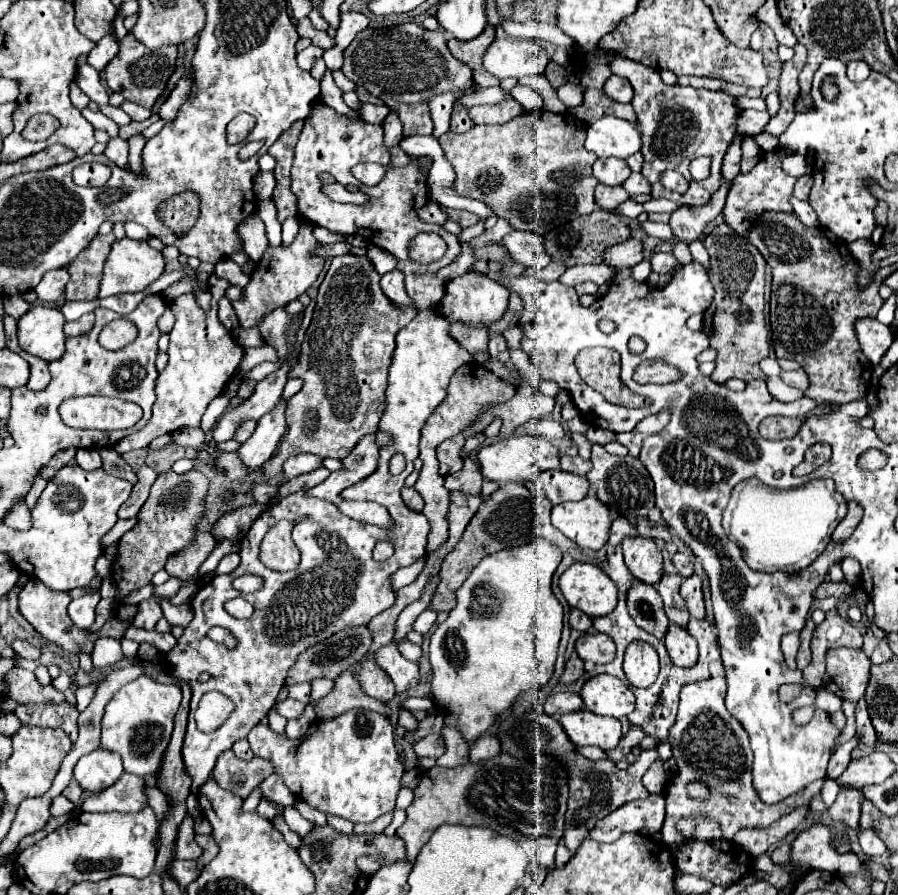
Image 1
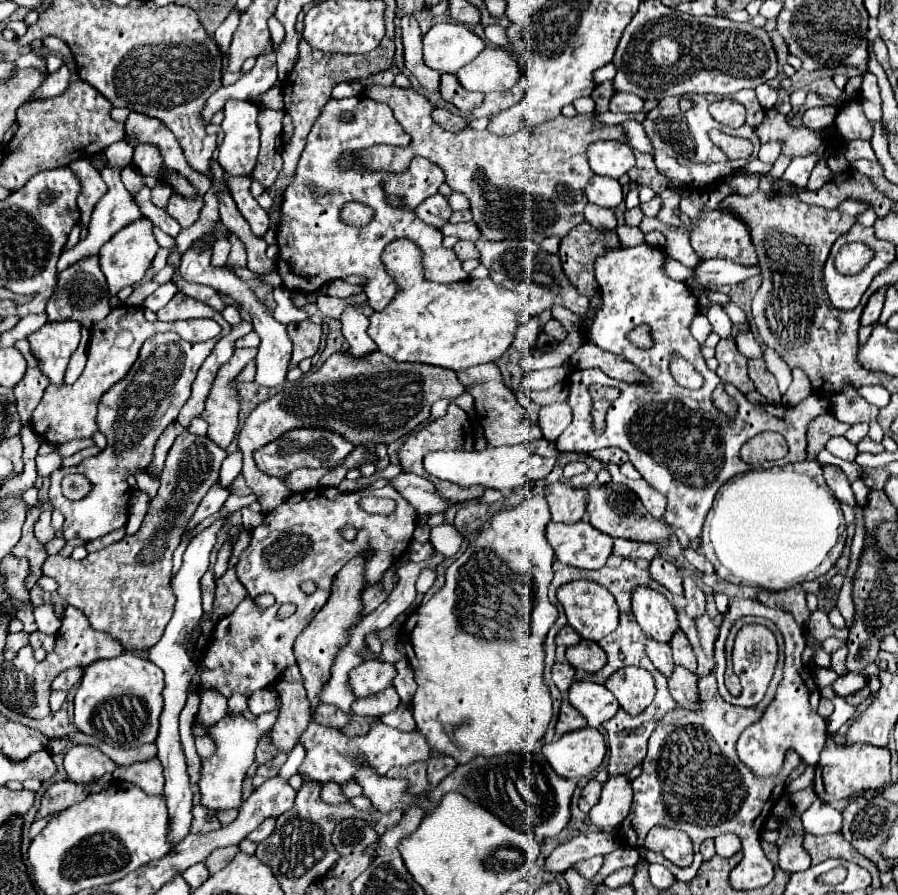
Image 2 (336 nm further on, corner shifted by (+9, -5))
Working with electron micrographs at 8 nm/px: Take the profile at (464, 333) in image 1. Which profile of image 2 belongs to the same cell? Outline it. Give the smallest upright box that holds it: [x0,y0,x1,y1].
[238,352,466,514]

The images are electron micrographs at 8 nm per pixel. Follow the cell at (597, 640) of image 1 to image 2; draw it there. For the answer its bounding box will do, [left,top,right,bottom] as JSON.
[566,640,606,674]

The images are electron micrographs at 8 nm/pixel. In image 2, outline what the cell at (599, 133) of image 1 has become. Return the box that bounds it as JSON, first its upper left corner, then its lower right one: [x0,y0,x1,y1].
[588,140,634,180]

